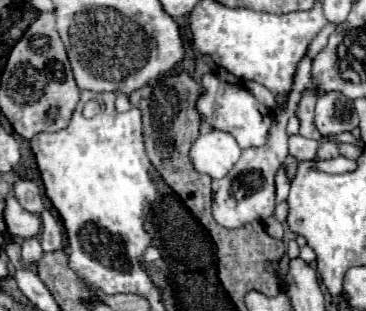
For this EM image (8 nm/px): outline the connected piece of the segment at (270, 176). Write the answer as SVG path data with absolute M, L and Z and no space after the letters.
M304 56L298 64L296 70L296 86L290 98L290 104L276 112L274 116L274 124L270 128L268 134L268 142L262 148L246 148L242 150L240 160L234 164L234 168L220 180L212 182L212 190L214 190L214 198L212 200L212 214L214 220L224 226L224 228L242 228L244 224L252 222L252 220L264 220L268 216L274 214L274 174L280 168L280 164L286 160L288 156L288 136L286 136L286 122L288 118L296 112L296 106L302 98L302 92L306 88L314 88L314 78L312 78L312 60L308 56Z

